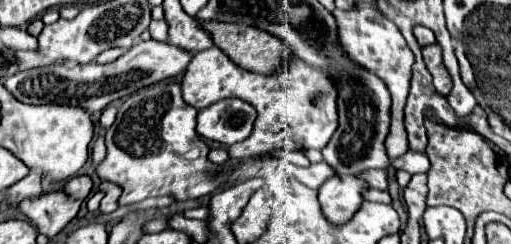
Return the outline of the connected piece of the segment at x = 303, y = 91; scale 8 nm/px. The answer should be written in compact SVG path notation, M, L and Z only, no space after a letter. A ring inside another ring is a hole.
M211 47L193 57L189 69L183 75L181 89L183 89L183 101L199 111L217 103L223 97L239 97L257 109L259 115L251 137L229 147L229 155L233 159L255 157L275 149L287 149L287 151L305 151L311 147L323 149L337 127L335 85L321 71L311 69L307 63L303 63L297 55L289 59L289 63L281 69L279 75L261 75L241 69L221 49Z

